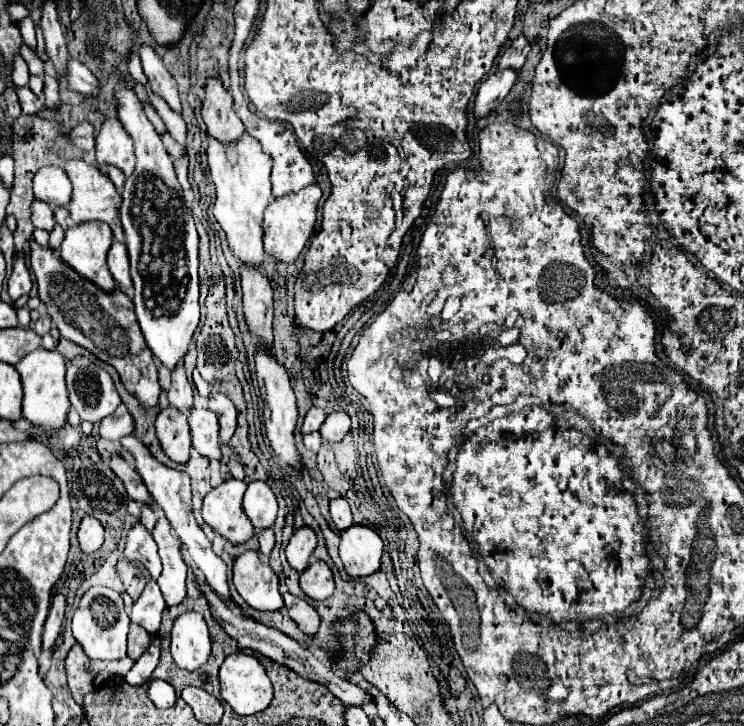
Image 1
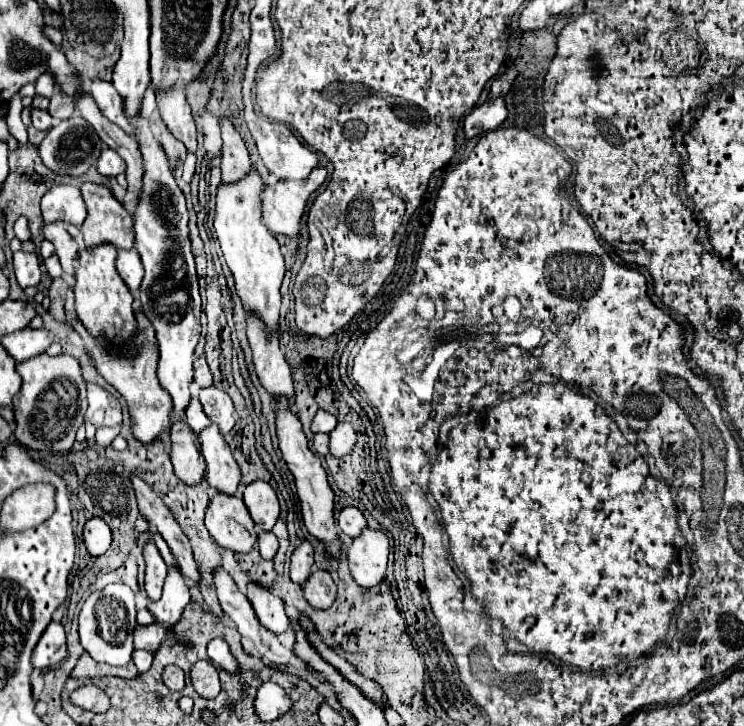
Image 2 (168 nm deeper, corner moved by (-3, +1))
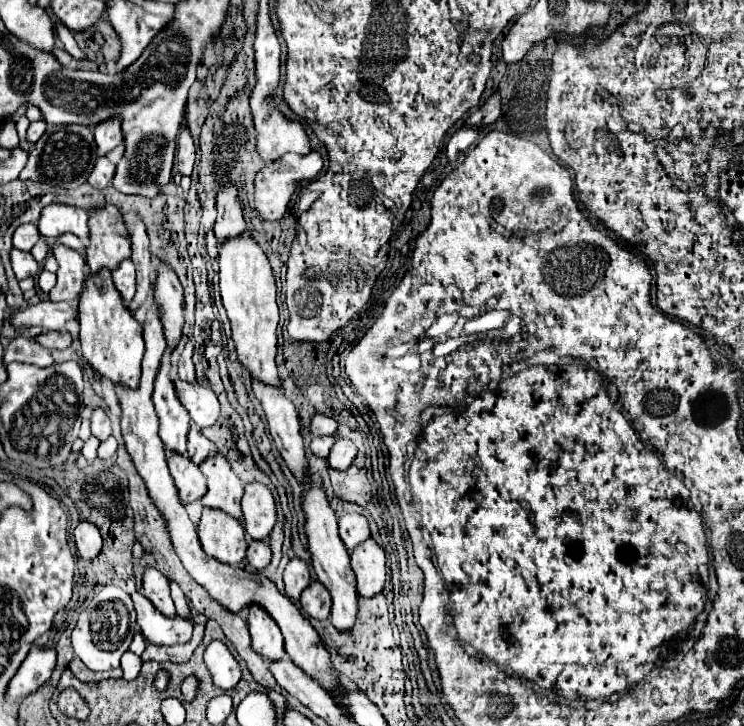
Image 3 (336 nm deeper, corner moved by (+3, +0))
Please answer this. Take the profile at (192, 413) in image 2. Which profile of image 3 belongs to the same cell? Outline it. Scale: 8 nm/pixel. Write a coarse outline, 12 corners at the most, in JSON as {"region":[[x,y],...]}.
{"region":[[197,427],[189,431],[187,451],[195,465],[219,453]]}

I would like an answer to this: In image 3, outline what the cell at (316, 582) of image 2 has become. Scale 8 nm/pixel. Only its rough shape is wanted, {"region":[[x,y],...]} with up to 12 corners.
{"region":[[313,581],[301,593],[301,609],[311,619],[327,619],[331,595]]}

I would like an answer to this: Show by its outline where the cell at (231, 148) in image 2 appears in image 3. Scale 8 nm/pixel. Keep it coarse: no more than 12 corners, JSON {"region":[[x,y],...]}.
{"region":[[237,189],[217,195],[217,243],[237,239],[247,227]]}

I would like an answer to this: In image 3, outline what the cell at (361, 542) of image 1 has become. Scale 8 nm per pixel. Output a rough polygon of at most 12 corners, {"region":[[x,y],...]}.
{"region":[[373,539],[351,551],[361,597],[385,587],[385,551]]}

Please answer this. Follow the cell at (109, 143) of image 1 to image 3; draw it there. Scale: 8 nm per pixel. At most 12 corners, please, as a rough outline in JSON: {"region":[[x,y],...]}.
{"region":[[99,157],[89,175],[89,185],[111,185],[115,165]]}

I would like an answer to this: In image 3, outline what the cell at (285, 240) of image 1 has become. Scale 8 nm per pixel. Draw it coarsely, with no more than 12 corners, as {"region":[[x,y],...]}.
{"region":[[317,151],[285,155],[255,177],[255,209],[285,215],[291,195],[323,169]]}

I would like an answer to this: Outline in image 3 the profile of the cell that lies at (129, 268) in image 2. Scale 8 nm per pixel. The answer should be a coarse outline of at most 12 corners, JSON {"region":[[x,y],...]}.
{"region":[[123,261],[113,271],[115,289],[129,303],[135,295],[135,265]]}

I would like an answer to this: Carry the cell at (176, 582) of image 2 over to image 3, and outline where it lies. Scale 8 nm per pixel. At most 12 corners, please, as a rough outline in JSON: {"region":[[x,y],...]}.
{"region":[[139,592],[131,594],[141,635],[153,645],[187,643],[193,625],[169,619]]}

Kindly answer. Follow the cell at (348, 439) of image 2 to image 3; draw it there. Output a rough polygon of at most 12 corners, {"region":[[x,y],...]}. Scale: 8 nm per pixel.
{"region":[[337,439],[327,461],[345,471],[357,457],[349,439]]}

